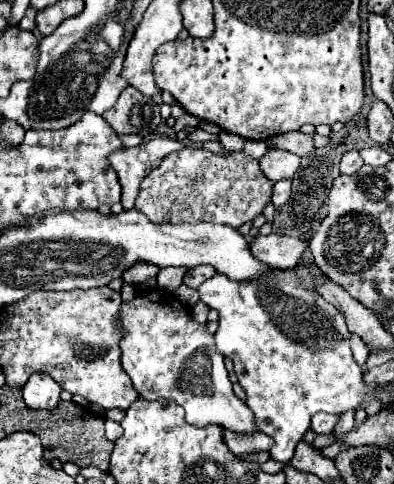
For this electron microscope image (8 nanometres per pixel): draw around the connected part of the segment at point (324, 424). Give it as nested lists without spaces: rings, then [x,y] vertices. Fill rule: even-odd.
[[[320,412],[320,414],[314,414],[314,416],[312,416],[312,426],[310,426],[310,428],[312,428],[314,432],[318,432],[318,434],[328,434],[328,432],[334,430],[336,422],[338,422],[338,416]]]

